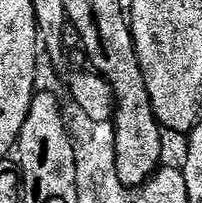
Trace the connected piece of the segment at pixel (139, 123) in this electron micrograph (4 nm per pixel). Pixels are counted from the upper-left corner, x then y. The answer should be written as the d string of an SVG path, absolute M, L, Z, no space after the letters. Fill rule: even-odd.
M132 61L132 63L134 65L126 65L116 73L118 83L112 89L112 100L118 177L124 186L139 187L145 185L148 178L161 168L160 152L164 149L164 141L160 138L162 126L154 115L146 79L140 70L140 61Z

